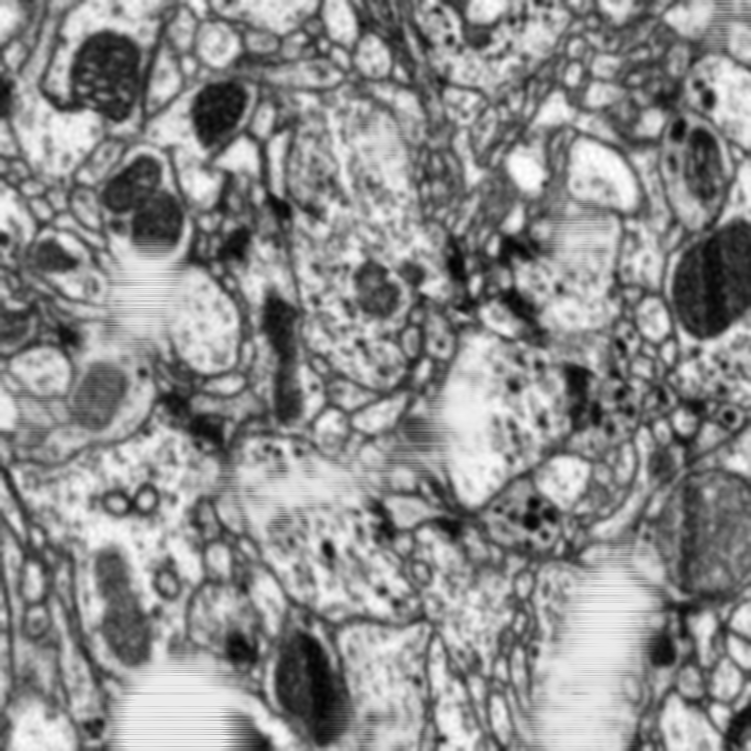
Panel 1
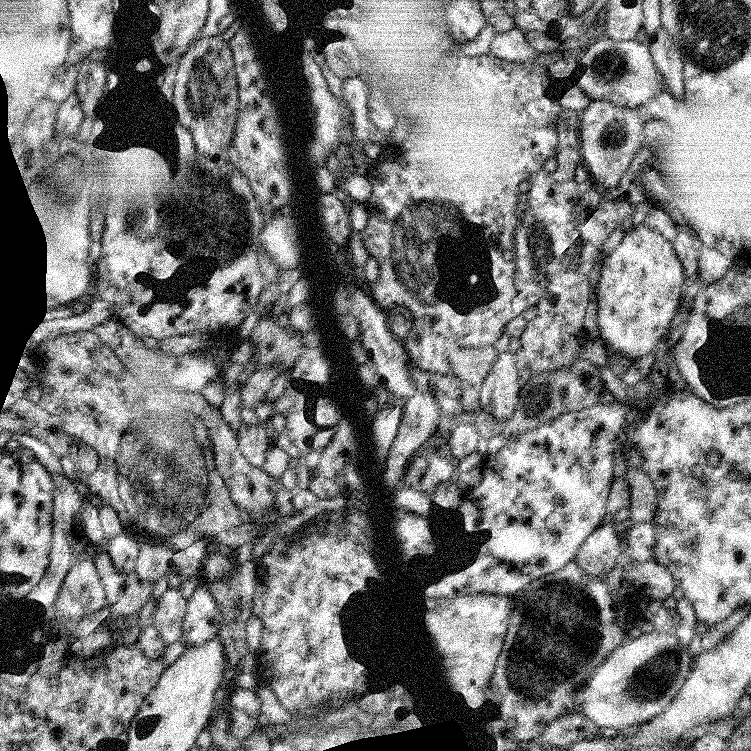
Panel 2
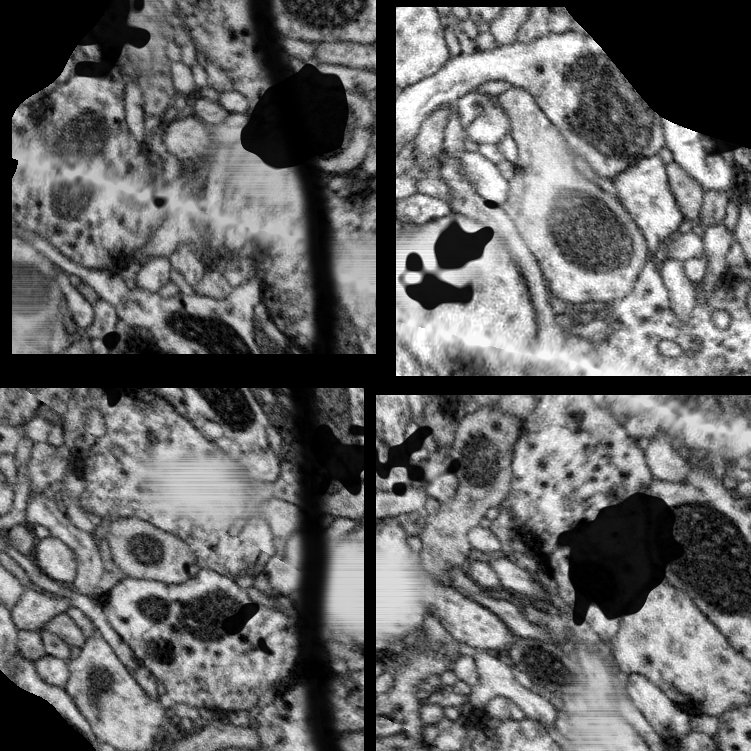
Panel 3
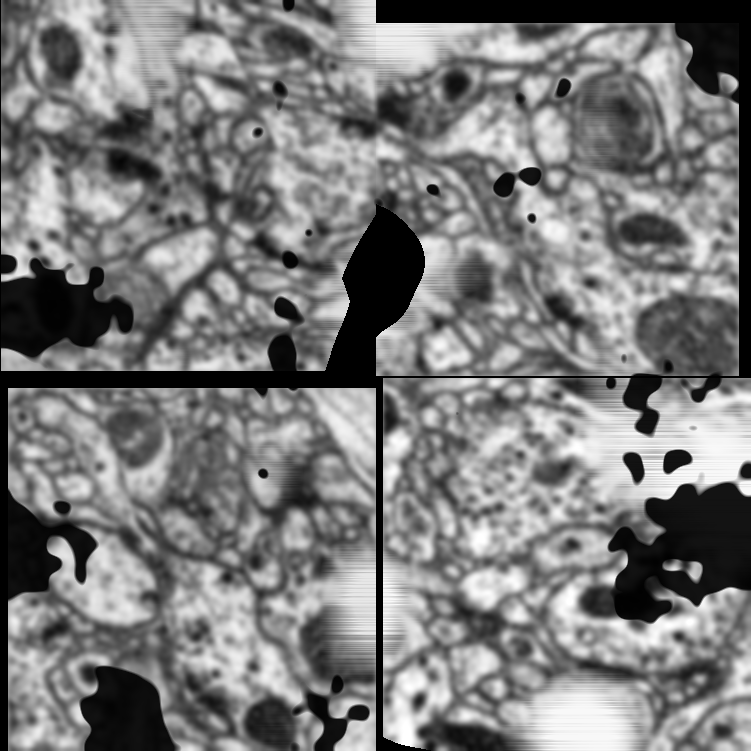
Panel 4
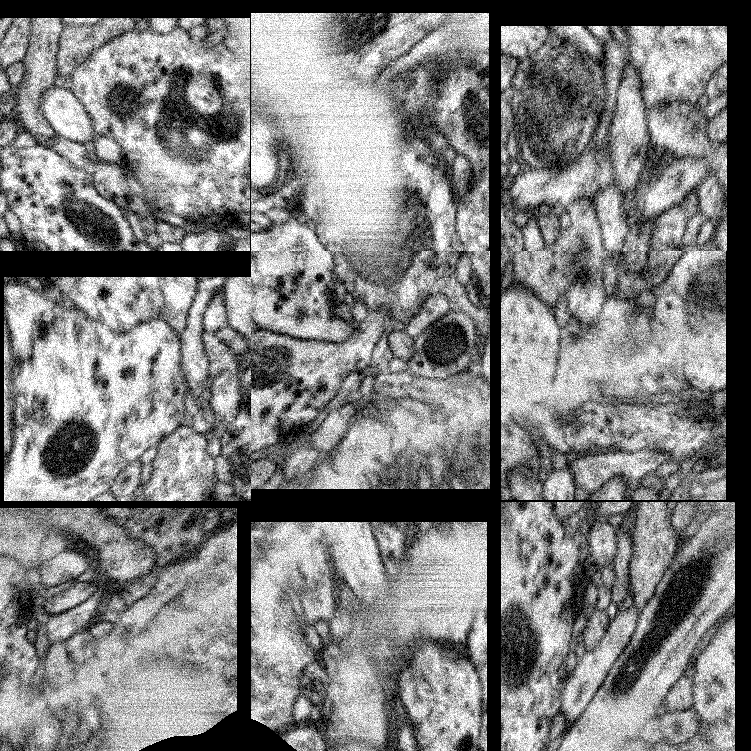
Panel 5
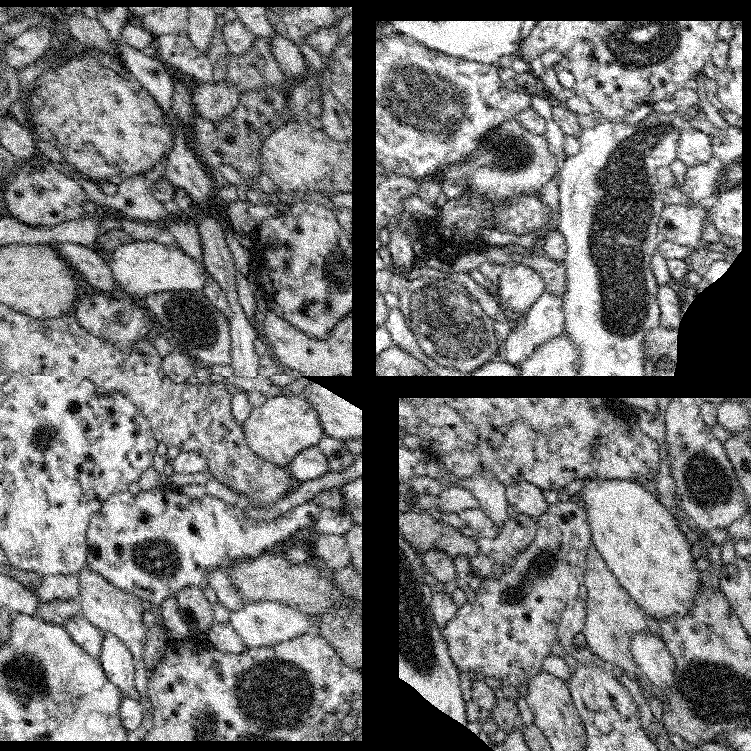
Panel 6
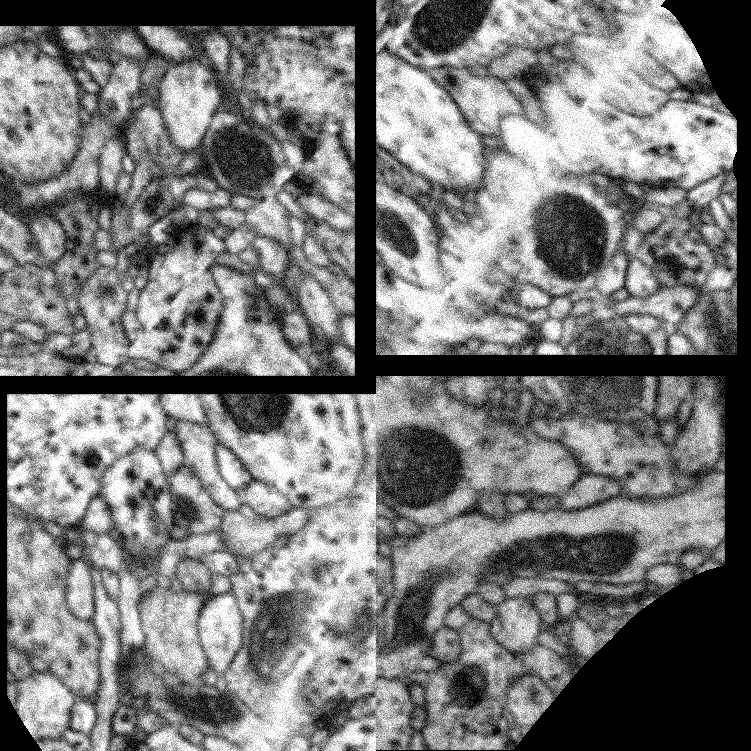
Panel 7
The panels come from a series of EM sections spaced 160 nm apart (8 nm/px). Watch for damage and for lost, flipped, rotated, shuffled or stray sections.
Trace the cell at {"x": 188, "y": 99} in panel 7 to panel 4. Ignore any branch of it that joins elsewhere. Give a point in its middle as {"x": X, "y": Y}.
{"x": 206, "y": 50}

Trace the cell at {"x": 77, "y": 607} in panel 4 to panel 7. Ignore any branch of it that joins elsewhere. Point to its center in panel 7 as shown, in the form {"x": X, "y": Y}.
{"x": 407, "y": 111}

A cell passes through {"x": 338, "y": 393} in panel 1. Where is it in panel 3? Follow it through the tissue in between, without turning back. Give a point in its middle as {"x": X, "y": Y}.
{"x": 357, "y": 500}

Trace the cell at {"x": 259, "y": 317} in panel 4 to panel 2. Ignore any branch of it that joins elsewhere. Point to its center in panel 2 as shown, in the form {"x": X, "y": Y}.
{"x": 169, "y": 610}

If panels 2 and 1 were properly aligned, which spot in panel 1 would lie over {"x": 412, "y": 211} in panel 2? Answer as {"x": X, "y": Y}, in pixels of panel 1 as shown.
{"x": 419, "y": 258}

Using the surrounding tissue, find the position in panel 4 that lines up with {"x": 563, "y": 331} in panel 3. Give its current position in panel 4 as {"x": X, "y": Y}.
{"x": 156, "y": 525}

